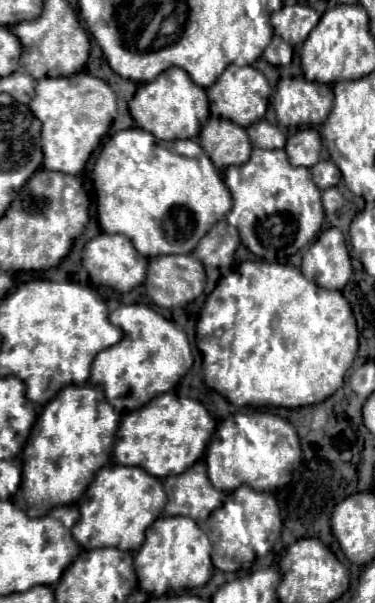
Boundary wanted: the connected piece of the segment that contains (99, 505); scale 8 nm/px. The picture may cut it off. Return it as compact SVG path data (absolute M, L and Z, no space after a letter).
M110 464L98 470L94 482L88 486L88 490L84 492L82 500L78 502L80 508L80 522L72 528L74 538L80 542L82 548L86 550L94 550L100 546L116 546L120 550L138 550L144 542L144 532L148 526L152 526L152 522L160 516L160 512L164 510L168 498L166 492L162 488L162 482L154 476L150 476L146 470L140 470L136 466L120 466L120 464Z

